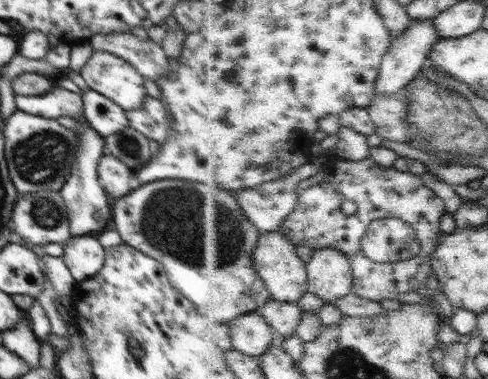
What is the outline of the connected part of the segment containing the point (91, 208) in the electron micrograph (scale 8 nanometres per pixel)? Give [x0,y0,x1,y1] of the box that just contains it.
[59,117,112,239]

